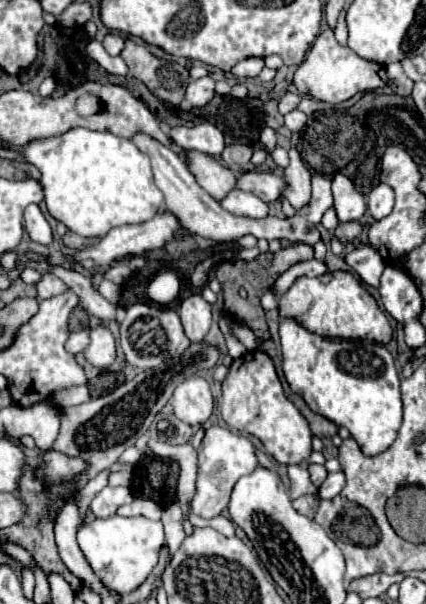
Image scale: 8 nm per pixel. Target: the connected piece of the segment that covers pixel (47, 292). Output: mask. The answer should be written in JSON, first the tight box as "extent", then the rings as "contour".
{"extent":[36,275,68,299],"contour":[[[42,275],[40,281],[36,283],[36,289],[38,289],[38,299],[50,299],[64,293],[68,285],[60,281],[56,275]]]}

